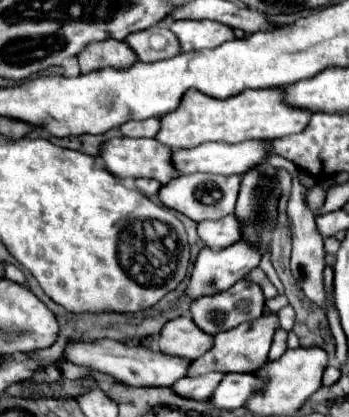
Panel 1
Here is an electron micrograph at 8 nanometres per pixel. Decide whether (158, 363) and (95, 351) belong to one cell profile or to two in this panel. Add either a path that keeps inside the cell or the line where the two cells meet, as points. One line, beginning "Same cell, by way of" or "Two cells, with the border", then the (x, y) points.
Same cell, by way of (116, 361)

